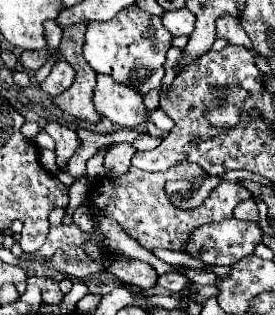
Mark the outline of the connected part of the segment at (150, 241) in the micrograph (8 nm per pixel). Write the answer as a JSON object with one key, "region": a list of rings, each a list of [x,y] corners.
{"region":[[[183,162],[166,172],[142,172],[138,168],[130,168],[128,174],[122,178],[100,178],[92,186],[92,200],[96,202],[96,210],[118,220],[118,224],[134,238],[140,246],[146,250],[154,248],[168,248],[168,250],[182,250],[184,240],[190,236],[190,232],[202,224],[220,222],[232,218],[232,210],[238,202],[252,198],[252,194],[238,182],[220,182],[218,188],[210,192],[210,196],[192,210],[180,210],[170,204],[164,192],[164,184],[168,181],[189,180],[193,181],[193,175],[199,175],[202,168],[195,163]]]}

